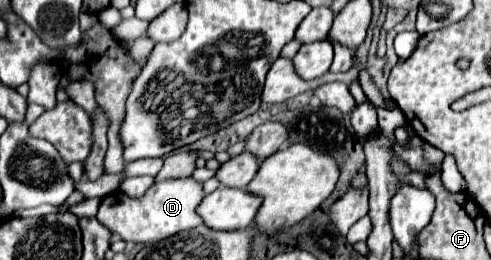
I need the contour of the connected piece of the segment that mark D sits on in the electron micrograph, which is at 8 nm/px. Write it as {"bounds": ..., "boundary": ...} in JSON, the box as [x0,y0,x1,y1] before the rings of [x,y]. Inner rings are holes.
{"bounds":[97,178,205,242],"boundary":[[[193,178],[155,182],[141,198],[129,198],[121,190],[115,190],[101,200],[97,220],[125,242],[161,242],[161,238],[169,238],[171,234],[179,234],[181,230],[193,230],[203,222],[195,212],[203,196],[205,194],[201,192],[201,184]]]}

